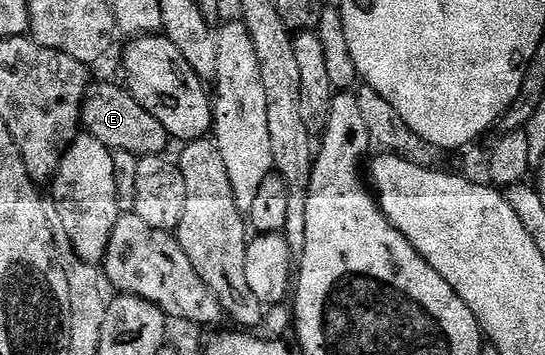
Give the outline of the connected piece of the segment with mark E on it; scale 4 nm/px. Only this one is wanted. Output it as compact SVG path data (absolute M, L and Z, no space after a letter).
M99 83L90 88L83 100L81 127L86 134L97 137L112 153L124 151L137 156L163 155L166 152L169 136L165 125L153 117L131 96L126 86L115 83Z

